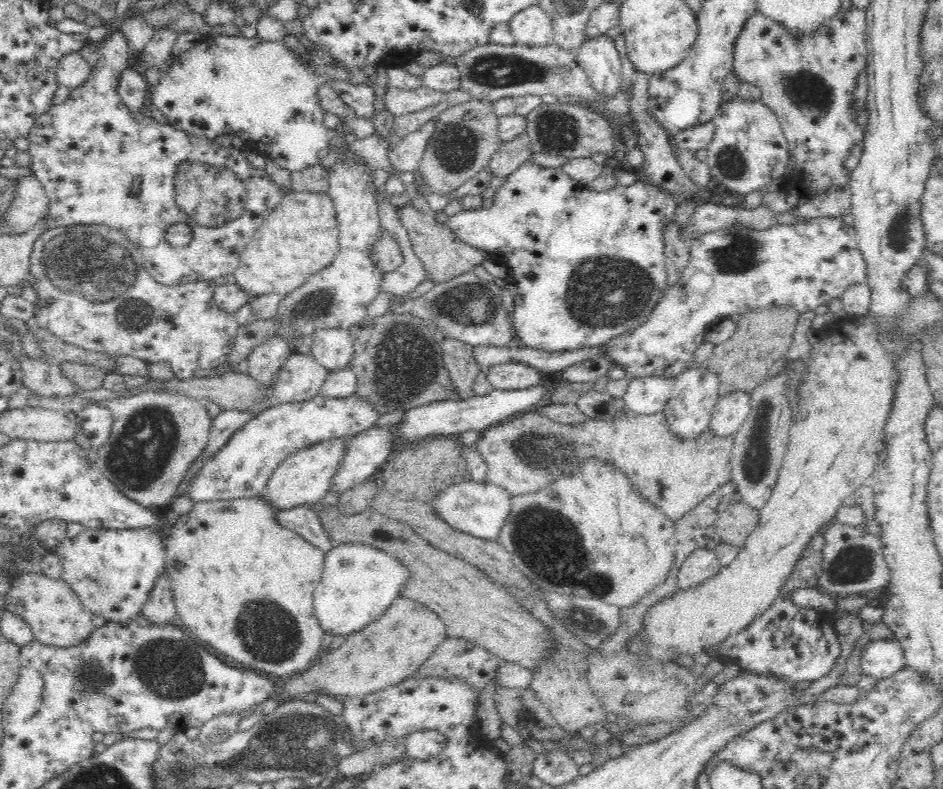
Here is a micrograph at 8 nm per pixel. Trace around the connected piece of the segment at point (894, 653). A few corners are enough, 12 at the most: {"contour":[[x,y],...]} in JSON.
{"contour":[[871,641],[861,671],[876,679],[904,668],[896,641]]}

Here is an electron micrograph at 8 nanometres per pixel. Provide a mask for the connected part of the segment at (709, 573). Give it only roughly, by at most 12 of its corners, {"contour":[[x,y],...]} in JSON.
{"contour":[[695,550],[682,564],[677,587],[697,588],[720,573],[716,553]]}

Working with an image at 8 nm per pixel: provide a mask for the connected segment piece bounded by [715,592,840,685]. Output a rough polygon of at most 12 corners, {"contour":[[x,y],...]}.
{"contour":[[782,592],[715,647],[743,671],[801,685],[840,659],[821,612]]}

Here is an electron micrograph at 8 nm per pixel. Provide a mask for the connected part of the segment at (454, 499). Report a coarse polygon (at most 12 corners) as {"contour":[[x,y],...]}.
{"contour":[[470,480],[440,492],[450,526],[496,541],[510,510],[505,488]]}

